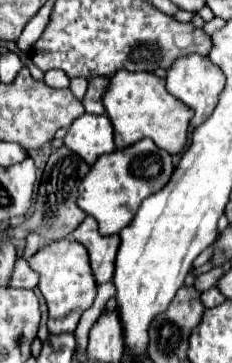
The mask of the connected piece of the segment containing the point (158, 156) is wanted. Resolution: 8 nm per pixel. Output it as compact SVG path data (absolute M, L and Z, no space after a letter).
M147 138L139 140L139 142L131 144L129 148L115 150L115 152L109 152L105 156L97 158L97 162L91 166L89 174L83 178L83 182L79 186L77 206L85 214L89 214L97 220L99 232L103 236L119 234L133 220L141 202L147 196L161 190L161 186L165 186L165 182L169 182L171 172L173 172L171 154L157 148L153 144L153 140L147 140Z

